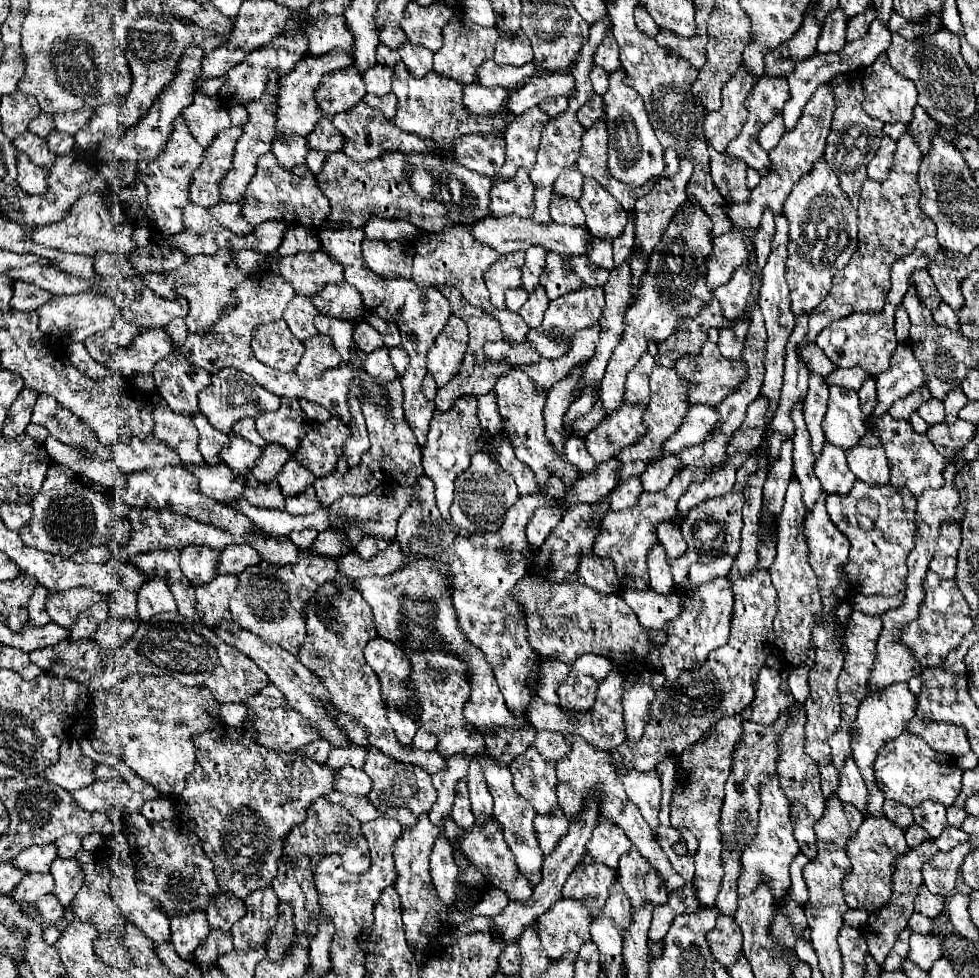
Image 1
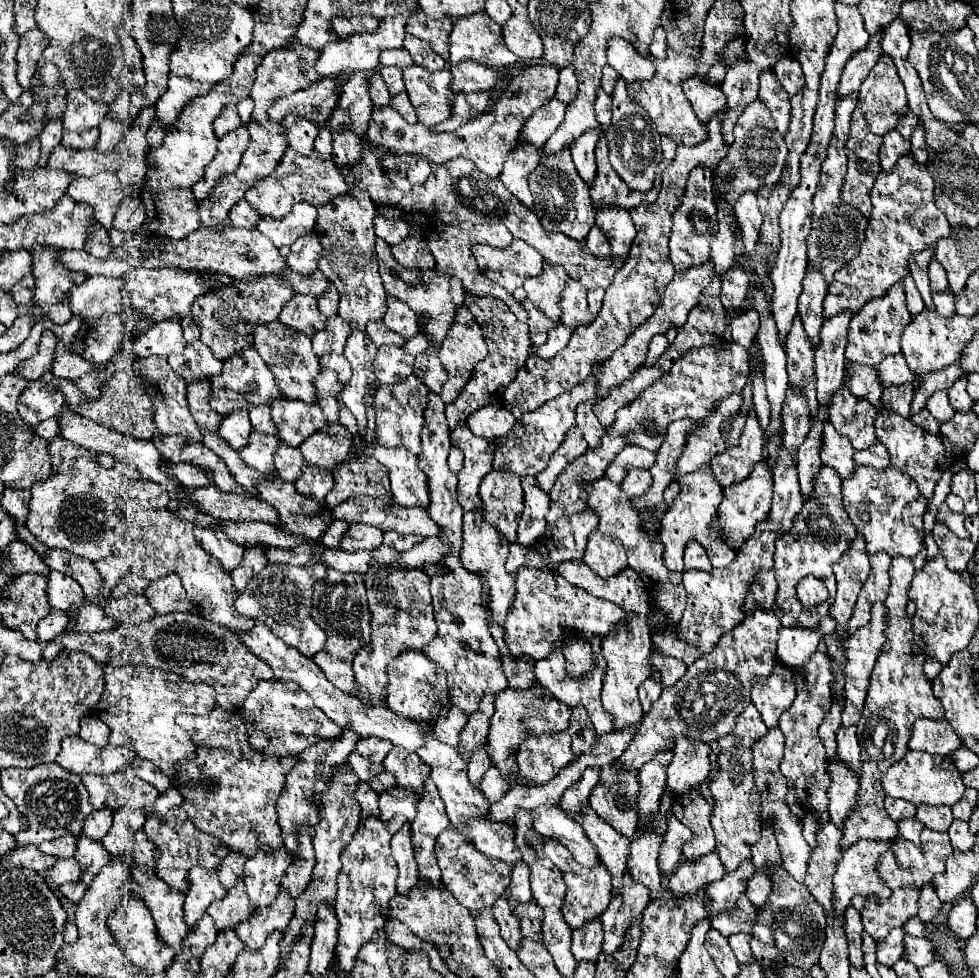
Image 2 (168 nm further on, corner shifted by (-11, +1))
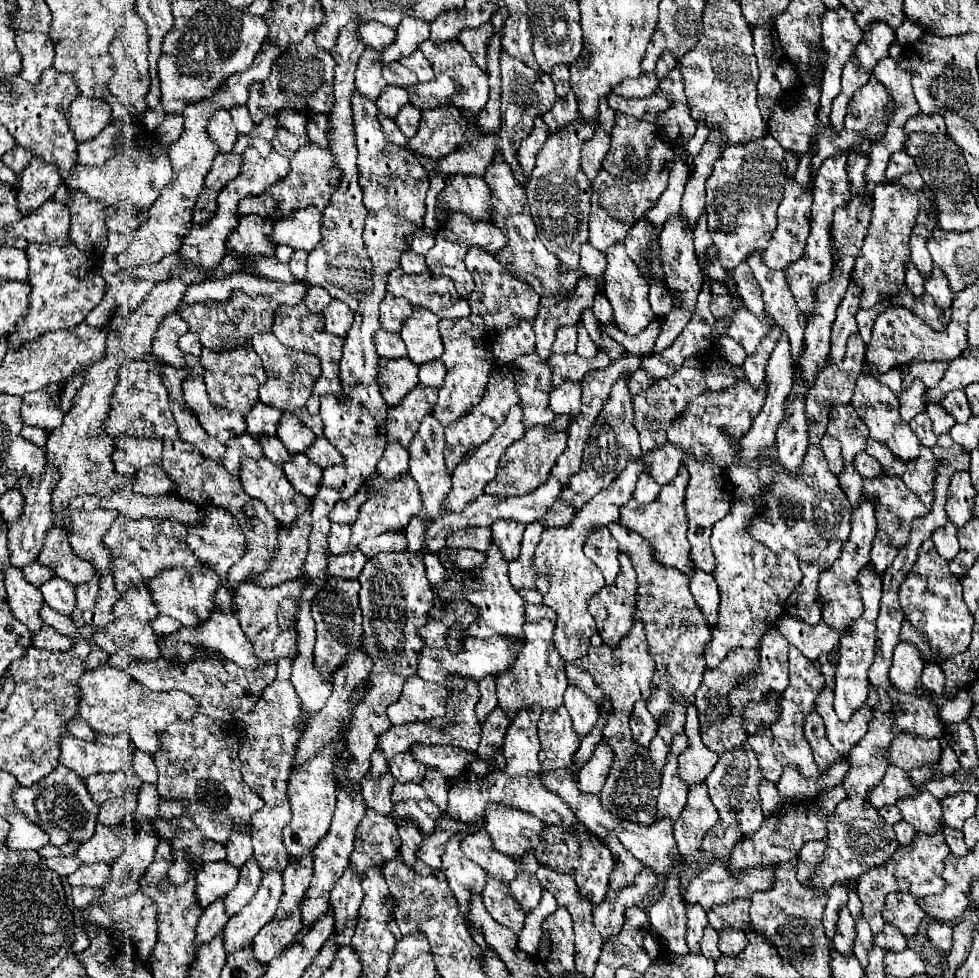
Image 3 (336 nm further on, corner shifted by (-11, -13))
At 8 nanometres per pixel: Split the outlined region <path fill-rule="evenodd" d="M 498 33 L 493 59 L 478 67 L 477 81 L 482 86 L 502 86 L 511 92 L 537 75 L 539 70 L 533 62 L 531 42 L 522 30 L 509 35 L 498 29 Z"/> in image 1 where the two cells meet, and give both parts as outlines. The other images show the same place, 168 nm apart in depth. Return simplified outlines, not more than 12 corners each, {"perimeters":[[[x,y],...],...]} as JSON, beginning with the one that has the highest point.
{"perimeters":[[[498,29],[494,63],[522,66],[533,61],[531,42],[522,30]],[[488,59],[478,67],[479,85],[510,92],[537,75],[534,62],[499,65]]]}

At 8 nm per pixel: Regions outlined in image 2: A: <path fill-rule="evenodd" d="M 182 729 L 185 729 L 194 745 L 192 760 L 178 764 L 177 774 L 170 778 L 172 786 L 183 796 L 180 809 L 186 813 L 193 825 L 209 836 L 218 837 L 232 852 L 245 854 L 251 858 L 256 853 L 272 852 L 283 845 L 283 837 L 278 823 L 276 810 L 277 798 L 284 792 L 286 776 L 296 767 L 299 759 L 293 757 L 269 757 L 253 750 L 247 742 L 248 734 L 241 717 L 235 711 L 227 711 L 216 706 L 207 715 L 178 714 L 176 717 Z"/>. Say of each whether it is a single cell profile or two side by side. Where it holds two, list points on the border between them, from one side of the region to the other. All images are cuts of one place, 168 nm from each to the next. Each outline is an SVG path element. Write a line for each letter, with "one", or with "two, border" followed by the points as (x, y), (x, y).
A: one

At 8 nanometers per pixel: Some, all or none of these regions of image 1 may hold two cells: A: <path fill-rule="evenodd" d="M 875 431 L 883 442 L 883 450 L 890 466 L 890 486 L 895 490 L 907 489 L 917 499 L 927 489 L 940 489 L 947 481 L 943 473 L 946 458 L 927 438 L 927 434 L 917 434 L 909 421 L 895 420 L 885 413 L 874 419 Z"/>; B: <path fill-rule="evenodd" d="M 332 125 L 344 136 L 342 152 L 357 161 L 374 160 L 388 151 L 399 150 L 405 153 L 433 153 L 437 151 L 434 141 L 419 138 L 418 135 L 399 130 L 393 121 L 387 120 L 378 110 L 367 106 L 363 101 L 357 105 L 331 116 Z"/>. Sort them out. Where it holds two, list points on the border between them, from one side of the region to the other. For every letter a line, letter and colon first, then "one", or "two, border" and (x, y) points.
A: one
B: one

